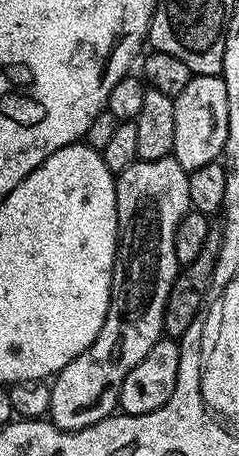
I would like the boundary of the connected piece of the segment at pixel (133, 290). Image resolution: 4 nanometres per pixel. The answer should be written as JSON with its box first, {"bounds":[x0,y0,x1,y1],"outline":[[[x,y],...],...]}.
{"bounds":[48,155,191,432],"outline":[[[173,155],[165,156],[159,160],[137,159],[132,166],[128,166],[122,172],[117,173],[116,183],[118,185],[118,253],[114,259],[114,277],[112,278],[108,314],[104,318],[104,326],[100,326],[100,334],[96,334],[96,342],[92,342],[92,346],[88,346],[88,350],[84,350],[76,358],[72,358],[72,362],[68,362],[68,366],[64,366],[64,370],[60,370],[50,384],[52,402],[50,403],[48,419],[51,424],[64,429],[66,432],[78,432],[81,428],[87,428],[104,418],[115,415],[118,408],[120,386],[124,382],[124,378],[128,378],[128,370],[132,370],[132,366],[136,366],[136,362],[140,362],[144,358],[144,354],[148,354],[148,350],[152,350],[152,346],[156,346],[156,342],[163,339],[164,310],[168,302],[168,294],[172,290],[172,282],[178,277],[180,271],[180,265],[176,258],[176,242],[174,241],[176,226],[180,226],[180,222],[186,217],[187,212],[191,211],[188,174],[182,169],[180,162],[176,162]]]}

